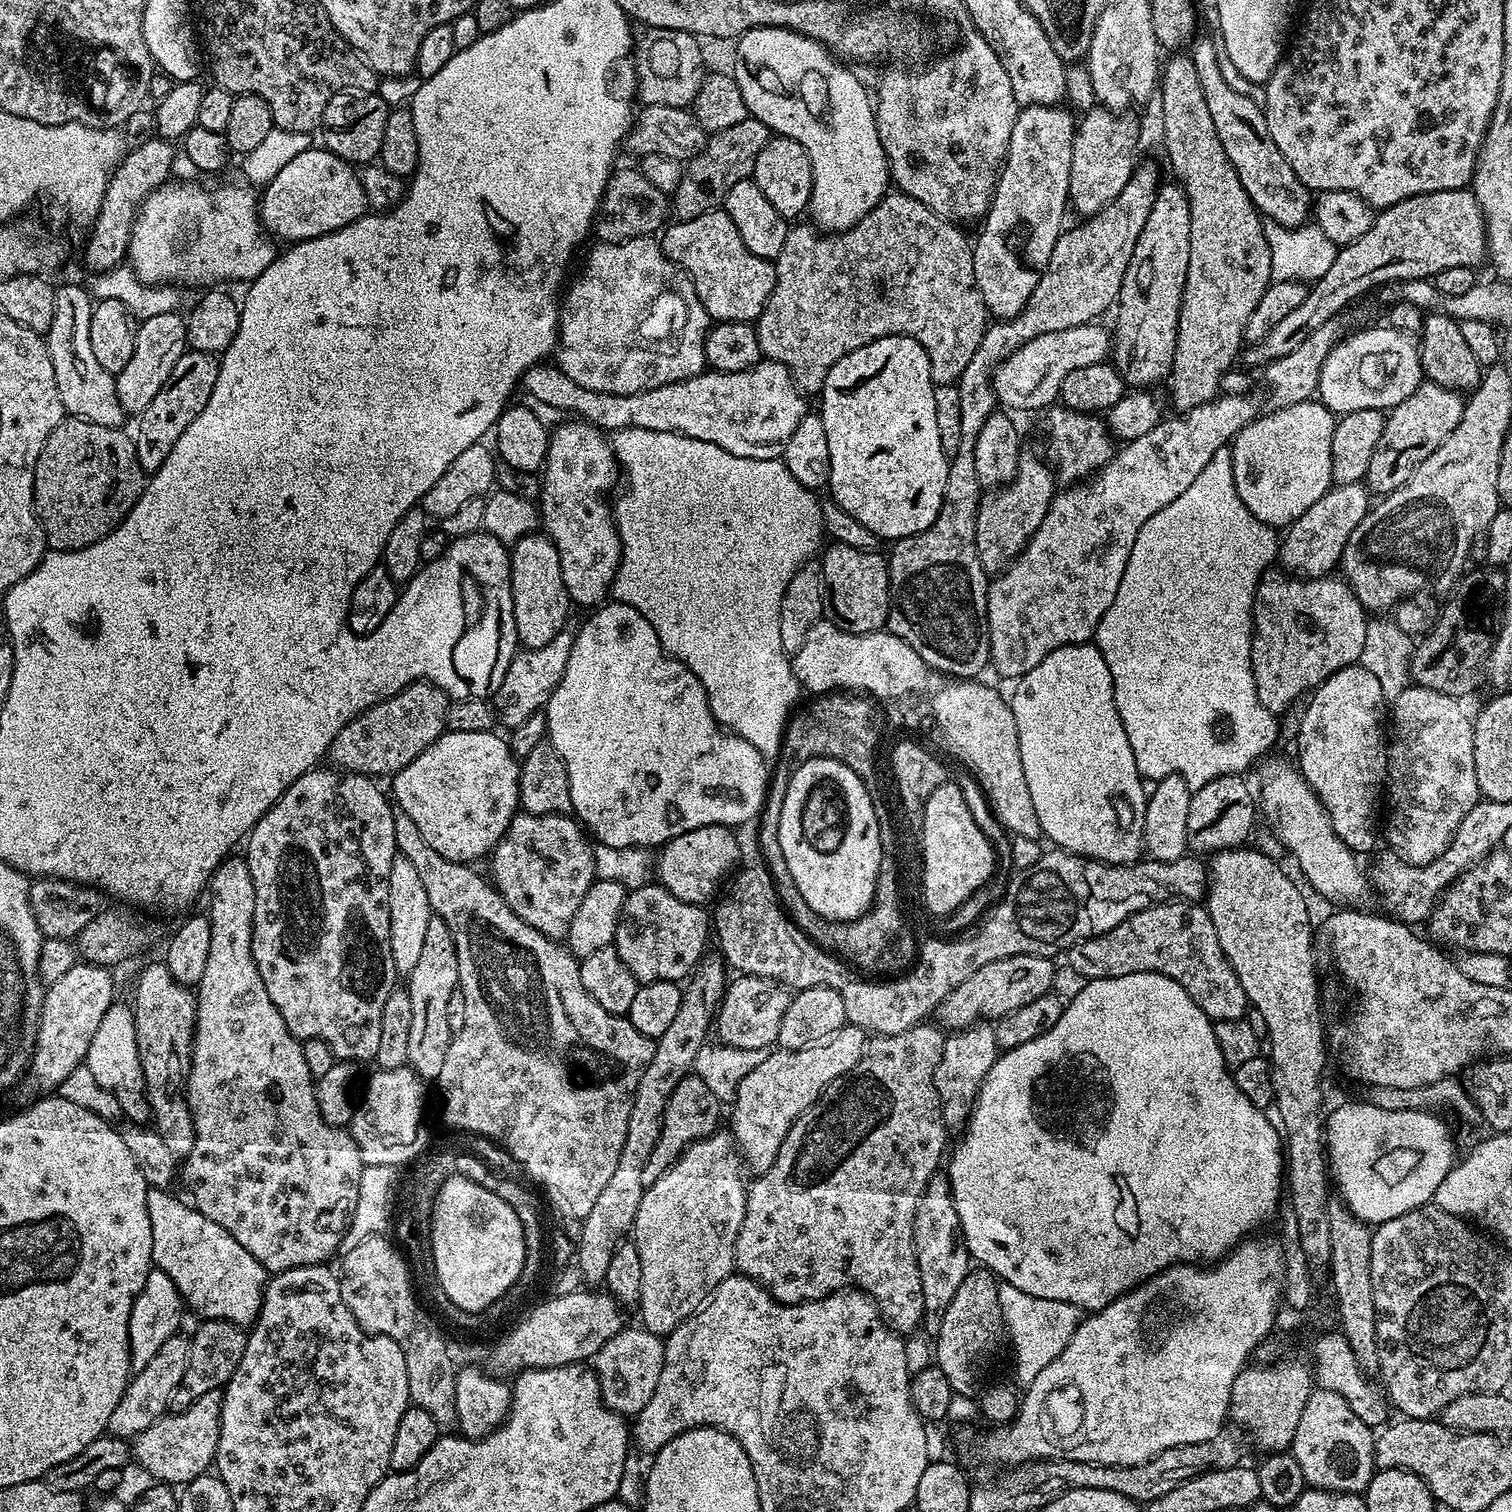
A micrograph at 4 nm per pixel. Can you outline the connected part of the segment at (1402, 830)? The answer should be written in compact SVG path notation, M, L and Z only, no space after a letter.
M1409 686L1398 694L1396 700L1390 704L1390 739L1387 741L1388 750L1388 778L1386 788L1386 812L1388 808L1388 844L1387 847L1401 856L1407 864L1428 864L1438 858L1448 848L1452 835L1458 830L1462 818L1470 814L1470 810L1482 799L1478 786L1478 774L1474 774L1474 730L1472 729L1473 717L1464 713L1464 708L1459 699L1446 694L1438 694L1438 690Z

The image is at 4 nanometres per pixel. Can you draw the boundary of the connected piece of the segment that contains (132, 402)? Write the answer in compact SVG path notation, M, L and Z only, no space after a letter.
M179 311L166 314L154 314L154 318L140 320L134 338L134 355L122 371L115 373L118 402L122 402L125 414L139 414L154 402L154 394L162 390L166 378L170 378L170 370L174 370L174 362L182 358L188 348L188 325Z

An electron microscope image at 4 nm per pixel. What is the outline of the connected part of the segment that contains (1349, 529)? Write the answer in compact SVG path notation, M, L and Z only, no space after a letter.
M1363 483L1336 484L1310 506L1300 518L1283 533L1278 553L1279 563L1284 563L1285 573L1296 578L1319 578L1329 575L1332 567L1344 559L1346 544L1356 527L1366 518L1370 507L1370 493Z

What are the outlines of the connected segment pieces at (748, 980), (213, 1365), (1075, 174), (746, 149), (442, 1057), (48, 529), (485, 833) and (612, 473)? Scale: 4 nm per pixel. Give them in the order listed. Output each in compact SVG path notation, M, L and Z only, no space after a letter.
M737 975L729 979L724 996L720 999L720 1007L716 1009L715 1039L729 1048L771 1049L778 1038L778 1026L782 1026L782 1014L786 1014L786 1006L790 1006L791 1001L789 989L783 984L777 984L775 980Z
M201 1319L198 1332L190 1336L190 1363L186 1365L186 1374L182 1374L182 1382L178 1390L174 1390L170 1405L172 1412L186 1410L202 1394L220 1392L224 1385L238 1370L238 1362L242 1362L242 1354L246 1354L248 1332L241 1325L225 1320Z
M1095 106L1081 119L1078 124L1078 131L1072 143L1072 162L1070 164L1070 190L1068 198L1071 207L1077 208L1081 212L1081 217L1091 218L1096 213L1103 210L1107 204L1114 202L1118 194L1126 186L1126 182L1132 177L1134 169L1137 167L1136 152L1140 143L1140 125L1135 119L1131 120L1131 115L1117 114L1103 106Z
M749 118L738 122L738 126L726 126L726 130L711 133L704 149L687 161L682 182L678 182L678 190L671 193L671 215L676 220L689 220L690 218L698 218L698 214L706 214L710 210L721 207L726 194L730 194L730 189L737 182L742 182L751 177L754 170L754 162L758 162L758 154L762 152L762 146L766 146L766 142L769 139L770 129L766 127L763 119L760 118L756 118L756 120L755 118Z
M438 915L430 918L430 927L426 929L426 939L422 945L422 954L418 957L418 963L414 970L406 978L406 987L410 994L412 1012L410 1025L410 1050L408 1051L408 1064L419 1074L425 1082L435 1081L442 1074L442 1062L446 1062L446 1050L451 1042L453 1034L446 1024L446 1004L450 996L458 989L452 985L452 951L456 948L448 948L448 939L452 936L444 936L446 922Z
M66 418L46 438L34 466L32 502L51 551L73 552L110 534L144 492L146 473L138 466L136 442L124 428Z
M449 732L439 736L414 762L391 777L391 795L399 811L410 814L422 838L450 862L471 865L479 856L487 857L503 838L520 808L520 761L510 750L507 739L490 732Z
M572 418L569 424L561 422L555 425L555 428L550 434L550 459L545 463L542 469L542 483L540 486L540 499L538 501L538 511L542 521L543 531L554 542L554 546L558 550L558 558L562 562L562 580L566 582L566 590L568 591L569 601L573 605L576 604L592 604L596 606L601 603L609 595L612 583L616 577L616 571L620 565L620 535L616 529L616 517L614 515L614 508L611 503L604 501L604 495L615 486L616 480L621 479L622 469L616 459L615 454L612 453L612 446L609 437L605 435L599 428L595 428L592 424Z

